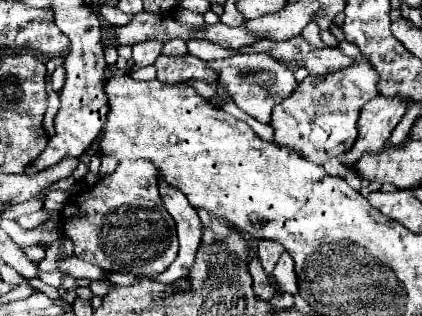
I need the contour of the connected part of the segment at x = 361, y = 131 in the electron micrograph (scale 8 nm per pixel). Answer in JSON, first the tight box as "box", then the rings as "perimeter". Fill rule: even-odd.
{"box":[342,96,406,168],"perimeter":[[[376,96],[364,110],[358,120],[358,138],[348,154],[344,154],[342,164],[352,168],[364,154],[376,154],[382,150],[384,142],[390,138],[396,124],[406,114],[404,102],[400,98],[380,98]]]}

